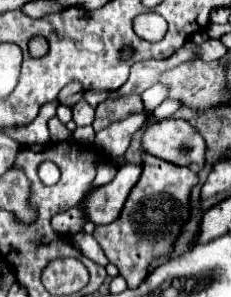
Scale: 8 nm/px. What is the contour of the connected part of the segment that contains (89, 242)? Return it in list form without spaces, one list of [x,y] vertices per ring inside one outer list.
[[[81,231],[74,235],[74,240],[75,246],[80,248],[84,256],[88,256],[90,260],[94,260],[94,262],[98,262],[98,264],[102,264],[102,266],[108,264],[108,258],[106,258],[104,252],[100,250],[100,246],[98,246],[98,242],[96,242],[92,234]]]

